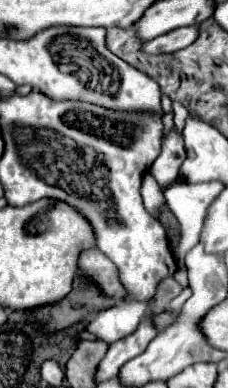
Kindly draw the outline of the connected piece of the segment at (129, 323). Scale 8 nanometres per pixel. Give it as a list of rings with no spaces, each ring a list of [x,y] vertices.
[[[120,301],[90,315],[84,329],[98,341],[112,345],[116,343],[116,339],[124,339],[130,331],[136,331],[136,325],[140,325],[140,319],[148,311],[148,303],[149,301]]]

